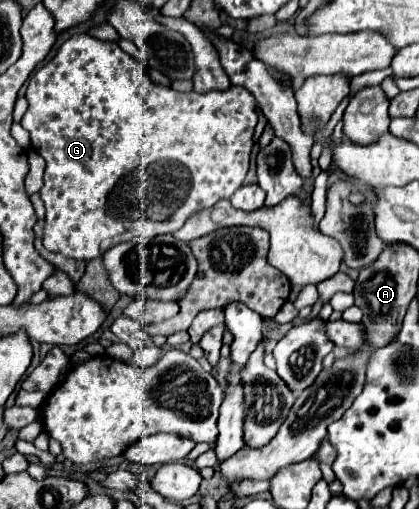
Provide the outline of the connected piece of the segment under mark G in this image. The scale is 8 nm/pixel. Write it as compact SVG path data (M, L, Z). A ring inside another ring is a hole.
M86 33L70 37L56 53L52 61L48 61L42 69L38 69L28 83L26 91L28 99L28 111L24 113L20 125L30 133L32 139L32 149L46 161L46 171L44 171L44 185L40 189L44 207L46 207L46 225L44 225L44 247L48 251L62 253L66 257L72 257L76 261L90 261L100 255L104 255L108 249L112 249L118 243L126 243L130 239L138 237L154 237L154 235L164 235L180 229L184 221L202 209L212 207L220 199L230 199L234 191L242 185L246 173L248 173L248 159L252 151L252 135L254 127L258 123L258 117L254 113L256 99L252 93L248 93L244 87L232 85L228 91L210 91L206 95L200 93L178 93L172 87L162 87L152 83L152 79L146 75L146 71L140 67L140 63L124 53L116 43L106 43L100 39L94 39Z

